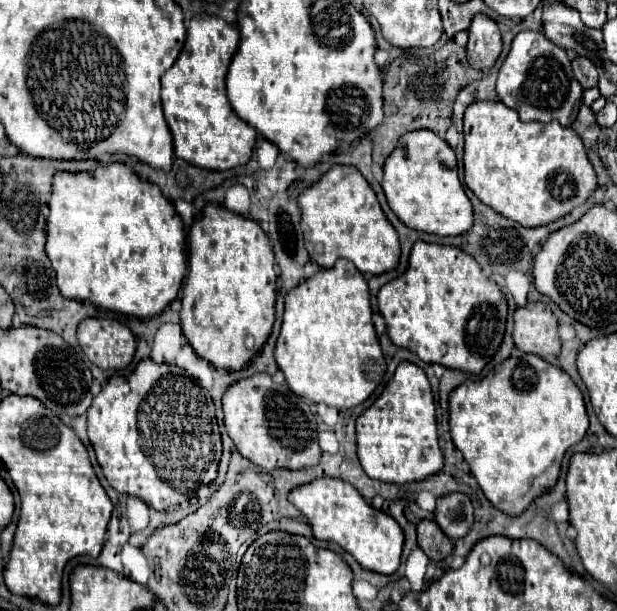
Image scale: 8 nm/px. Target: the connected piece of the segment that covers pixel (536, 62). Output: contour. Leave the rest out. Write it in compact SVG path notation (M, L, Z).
M523 30L513 42L497 78L497 94L503 104L515 108L523 122L551 122L557 120L561 126L569 126L577 116L583 88L573 76L571 60L565 50L545 40L541 32Z

